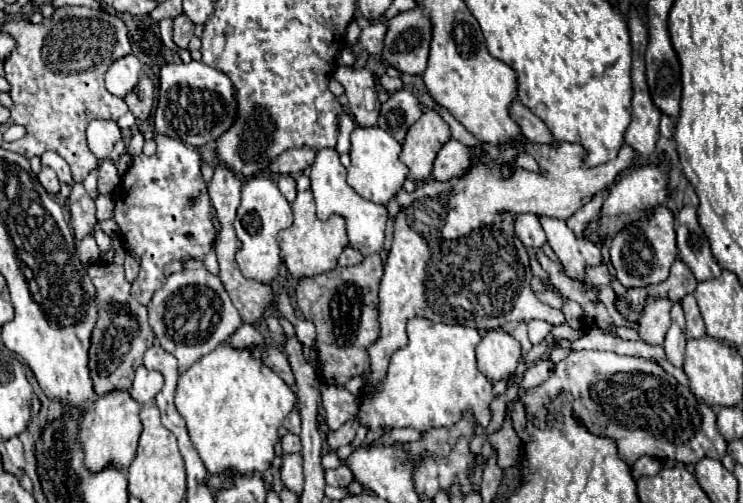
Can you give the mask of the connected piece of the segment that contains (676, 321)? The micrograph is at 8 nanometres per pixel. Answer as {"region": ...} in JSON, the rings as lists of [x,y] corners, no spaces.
{"region":[[[674,303],[670,315],[672,315],[672,325],[670,325],[668,333],[666,333],[666,339],[664,339],[662,347],[664,347],[664,353],[666,353],[666,361],[672,363],[674,367],[682,369],[682,365],[684,365],[684,349],[686,349],[682,307],[678,303]]]}

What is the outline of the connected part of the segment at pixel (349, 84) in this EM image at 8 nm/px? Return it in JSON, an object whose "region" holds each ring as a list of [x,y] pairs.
{"region":[[[336,67],[334,79],[344,87],[348,97],[348,111],[360,127],[372,127],[378,121],[380,101],[372,71],[366,67]]]}

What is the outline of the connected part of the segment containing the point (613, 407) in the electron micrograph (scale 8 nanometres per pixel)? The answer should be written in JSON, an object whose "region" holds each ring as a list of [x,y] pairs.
{"region":[[[572,351],[566,359],[554,365],[550,377],[542,385],[534,389],[524,389],[524,393],[520,395],[526,415],[532,417],[534,427],[538,429],[546,427],[548,407],[560,393],[568,393],[574,397],[574,403],[572,403],[574,417],[590,433],[612,439],[618,447],[618,457],[628,467],[632,467],[644,455],[650,455],[654,459],[674,459],[686,465],[696,465],[704,457],[720,461],[726,455],[726,439],[716,429],[714,411],[702,399],[698,399],[688,387],[682,387],[670,373],[666,373],[652,359],[622,357],[606,351]]]}

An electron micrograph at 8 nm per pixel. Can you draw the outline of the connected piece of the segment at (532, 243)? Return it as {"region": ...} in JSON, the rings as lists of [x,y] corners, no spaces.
{"region":[[[520,213],[514,217],[514,231],[518,239],[528,249],[540,249],[546,243],[546,235],[538,223],[538,217],[532,213]]]}

